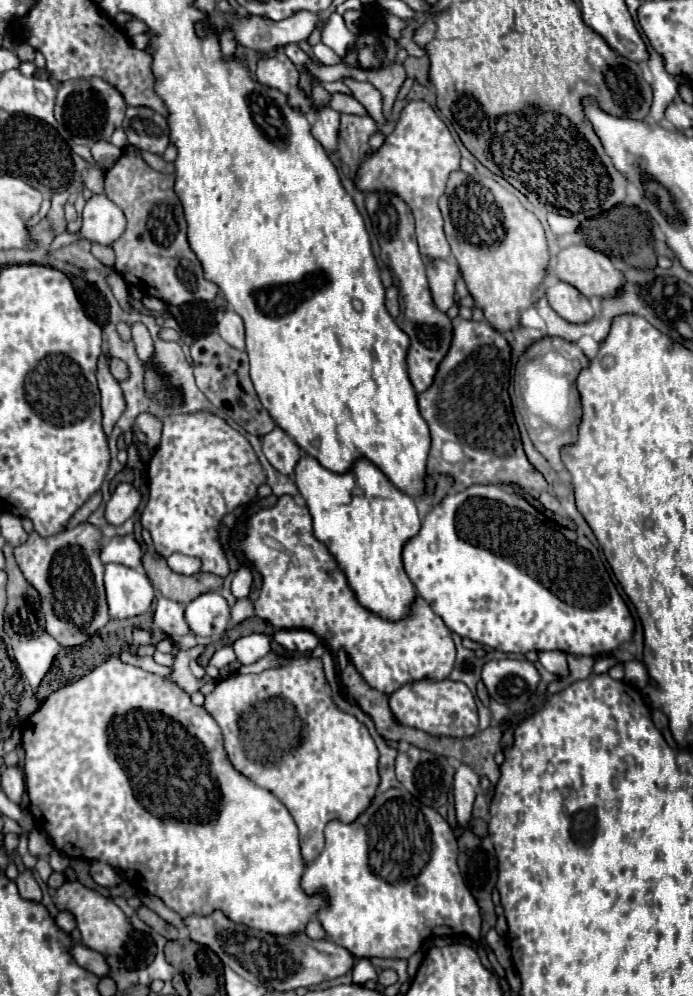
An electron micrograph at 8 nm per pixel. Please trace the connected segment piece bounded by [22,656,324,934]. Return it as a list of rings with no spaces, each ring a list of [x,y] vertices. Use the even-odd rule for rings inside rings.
[[[118,656],[108,658],[104,664],[94,668],[90,674],[76,680],[70,688],[60,688],[52,692],[40,708],[26,718],[22,724],[22,746],[26,752],[24,776],[26,790],[30,796],[30,812],[36,826],[46,832],[52,844],[70,858],[84,858],[90,862],[104,862],[120,870],[138,892],[158,896],[168,908],[178,912],[182,918],[188,916],[210,916],[214,910],[222,910],[232,922],[246,924],[272,934],[304,932],[306,922],[324,906],[324,896],[306,896],[300,888],[300,878],[304,872],[304,860],[300,856],[298,828],[284,804],[268,790],[260,788],[244,774],[240,774],[224,748],[224,736],[216,720],[204,710],[204,706],[194,706],[190,694],[186,694],[178,684],[164,676],[150,674],[138,666],[124,664]]]

